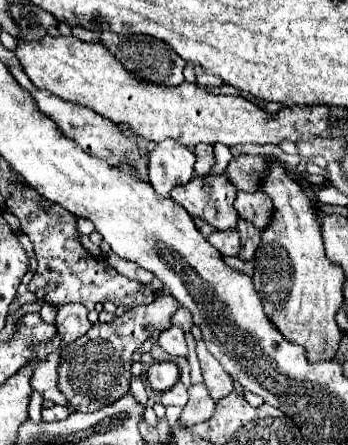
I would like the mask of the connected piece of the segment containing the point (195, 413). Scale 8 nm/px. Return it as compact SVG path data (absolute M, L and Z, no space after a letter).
M193 384L189 386L189 402L183 408L181 414L181 424L193 426L197 422L209 420L215 414L215 400L209 396L209 390L205 384Z

